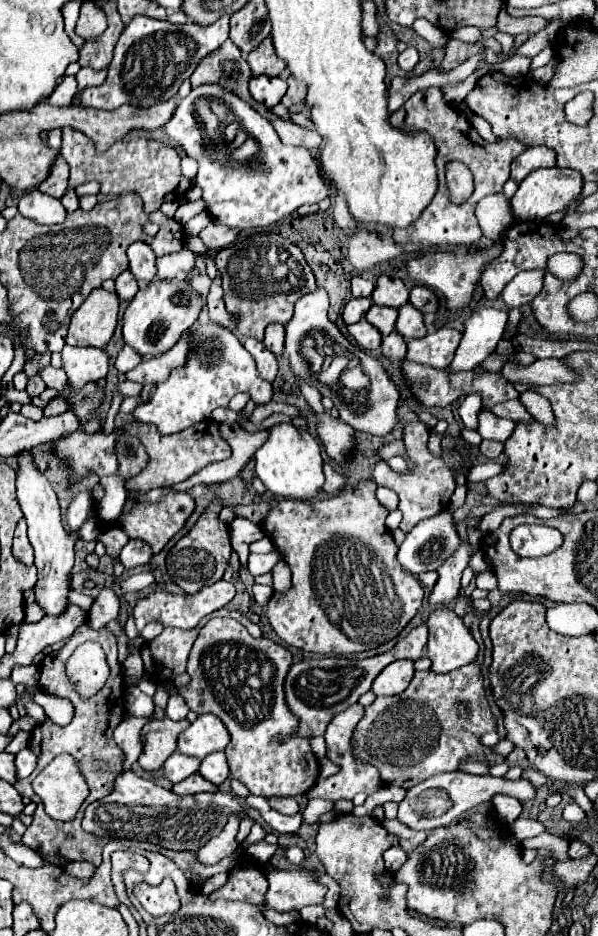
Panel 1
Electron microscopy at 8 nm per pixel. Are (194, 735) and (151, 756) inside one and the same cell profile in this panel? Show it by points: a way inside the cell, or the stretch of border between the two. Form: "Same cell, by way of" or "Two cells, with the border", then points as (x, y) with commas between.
Two cells, with the border (176, 751), (177, 738), (179, 737), (179, 734), (181, 734), (183, 730), (186, 730), (190, 726), (190, 724)

